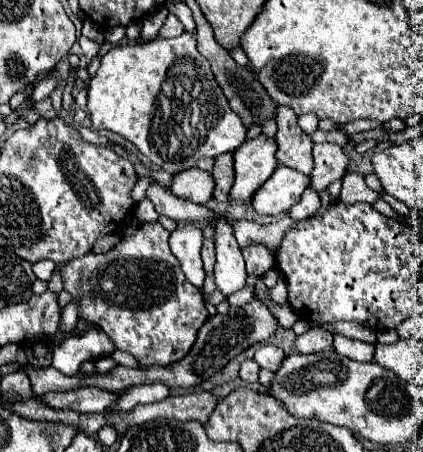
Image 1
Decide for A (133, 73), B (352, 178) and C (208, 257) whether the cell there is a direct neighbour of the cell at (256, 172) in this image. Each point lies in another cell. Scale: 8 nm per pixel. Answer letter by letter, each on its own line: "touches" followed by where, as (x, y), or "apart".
A: touches (239, 145)
B: apart
C: apart

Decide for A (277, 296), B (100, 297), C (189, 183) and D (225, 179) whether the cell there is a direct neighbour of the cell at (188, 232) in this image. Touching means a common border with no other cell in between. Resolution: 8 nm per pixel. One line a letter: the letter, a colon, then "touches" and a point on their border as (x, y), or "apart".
A: apart
B: touches (180, 264)
C: apart
D: apart

